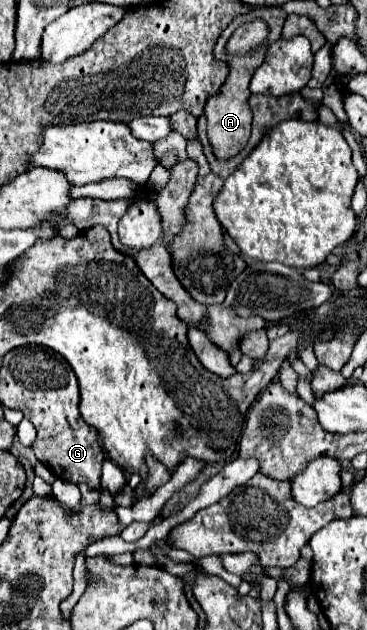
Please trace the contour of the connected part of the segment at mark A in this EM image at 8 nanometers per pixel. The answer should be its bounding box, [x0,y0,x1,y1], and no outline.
[205,43,267,159]

